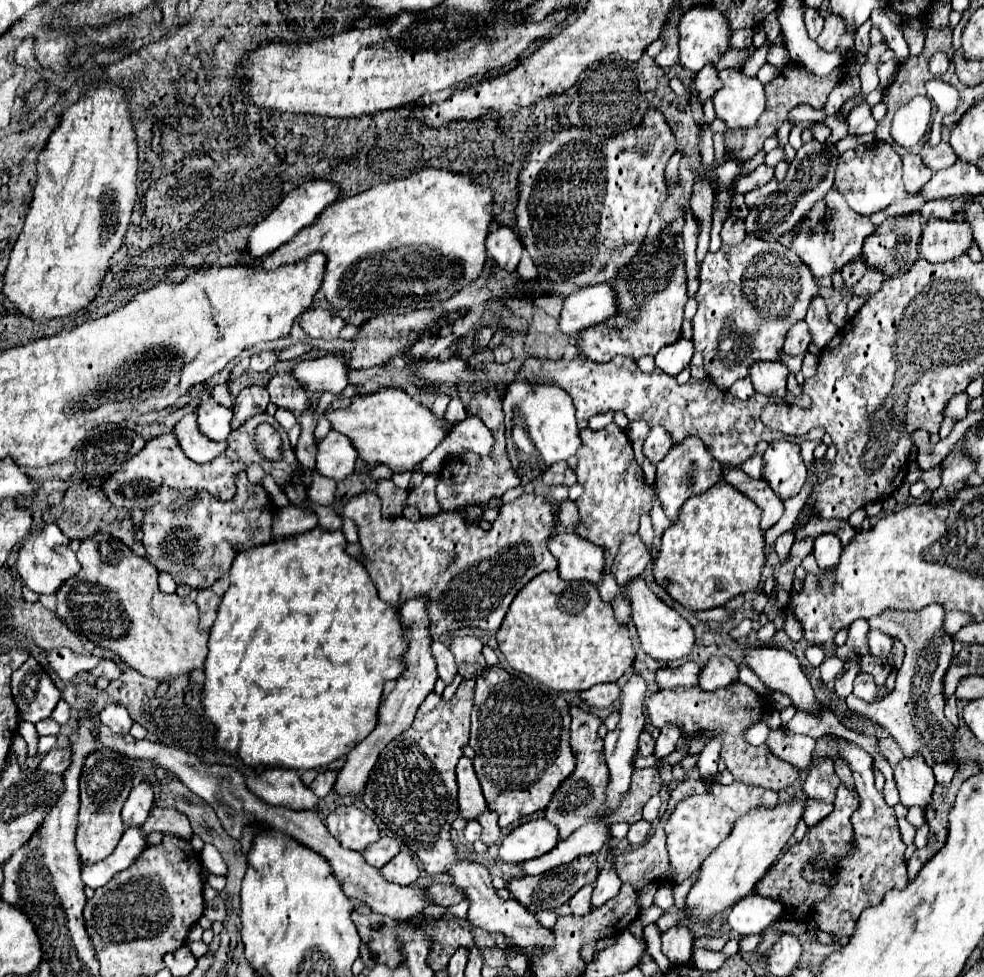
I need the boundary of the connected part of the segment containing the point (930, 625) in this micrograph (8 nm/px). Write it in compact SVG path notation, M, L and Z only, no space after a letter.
M939 604L917 611L883 610L879 616L871 616L869 628L885 632L893 638L899 638L905 646L905 660L897 672L895 688L881 702L867 704L853 694L845 698L847 706L855 712L861 712L869 720L881 724L903 748L903 754L921 752L923 758L933 766L939 760L945 760L955 744L959 742L953 724L943 714L943 676L953 658L953 638L943 632L945 610Z

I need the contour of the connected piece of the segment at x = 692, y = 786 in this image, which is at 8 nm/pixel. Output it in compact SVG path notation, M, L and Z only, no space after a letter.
M683 780L675 786L675 790L671 792L671 800L669 800L669 806L667 806L667 812L673 810L673 806L677 804L677 800L683 800L685 796L689 794L703 794L703 792L709 792L711 788L711 782L709 780Z

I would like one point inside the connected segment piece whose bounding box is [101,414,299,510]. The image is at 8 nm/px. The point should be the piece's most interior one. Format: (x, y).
(160, 474)

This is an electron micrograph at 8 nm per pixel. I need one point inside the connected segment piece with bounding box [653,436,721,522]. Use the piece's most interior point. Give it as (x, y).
(689, 468)

